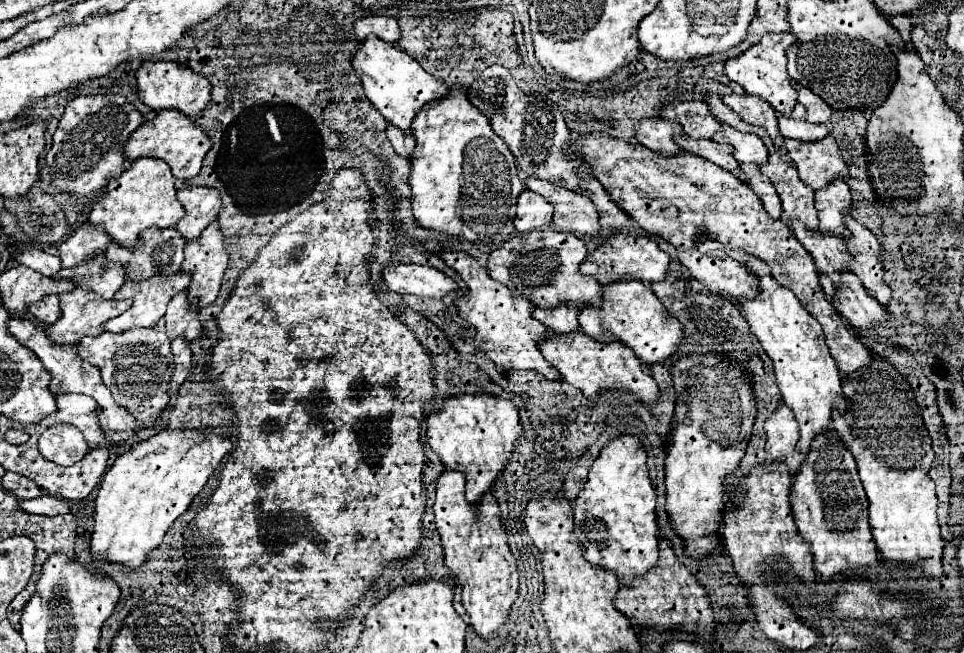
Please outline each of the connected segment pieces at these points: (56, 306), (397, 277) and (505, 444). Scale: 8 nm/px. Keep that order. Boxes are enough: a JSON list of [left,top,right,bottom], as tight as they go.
[[30,297,60,325],[384,265,460,299],[426,393,524,505]]

